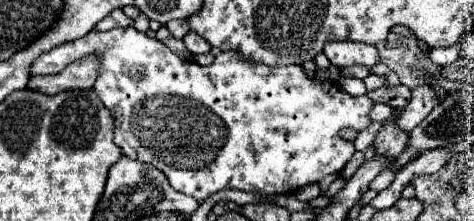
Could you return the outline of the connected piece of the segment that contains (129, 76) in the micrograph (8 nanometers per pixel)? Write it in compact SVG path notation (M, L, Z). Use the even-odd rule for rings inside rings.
M133 26L129 28L115 28L109 32L97 32L91 30L87 36L75 40L75 42L67 42L61 44L57 48L53 48L51 52L45 52L43 56L39 56L31 68L31 74L57 74L59 70L63 70L65 66L73 64L75 60L87 58L87 56L97 56L99 58L99 78L93 86L93 90L97 92L97 96L103 100L105 108L111 112L113 122L115 122L115 144L121 148L123 156L145 162L155 166L157 170L161 170L171 186L187 196L193 196L199 202L205 202L211 194L223 190L223 188L233 188L233 190L243 190L243 192L253 192L253 194L287 194L287 192L295 192L307 184L319 182L321 178L335 174L339 170L343 170L343 166L349 162L349 158L355 154L355 146L349 140L343 140L339 136L341 128L357 128L357 131L365 130L371 120L369 120L369 112L373 108L373 102L367 96L351 96L347 92L343 92L337 84L331 84L327 80L317 80L317 78L309 78L301 66L293 64L293 66L279 66L279 68L271 68L265 64L257 64L253 60L247 60L243 54L239 52L221 52L215 62L211 66L199 66L191 60L181 60L177 54L173 54L165 44L161 44L157 38L149 38L143 32L137 32Z

